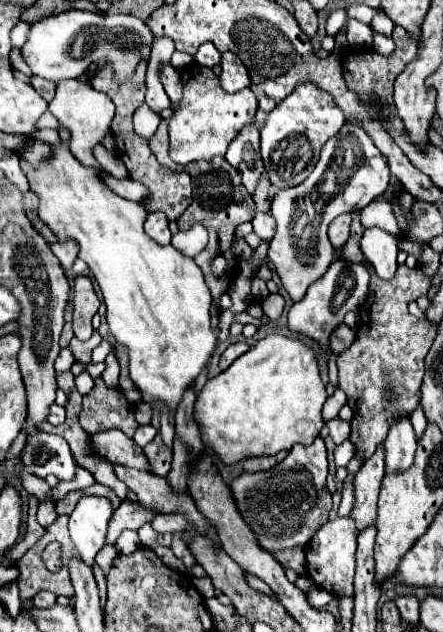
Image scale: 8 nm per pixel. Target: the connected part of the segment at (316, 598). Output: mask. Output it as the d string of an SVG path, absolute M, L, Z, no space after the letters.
M313 585L311 589L305 593L309 604L315 608L323 607L334 599L333 595L331 595L328 591L325 591L325 589L317 587L317 585Z

